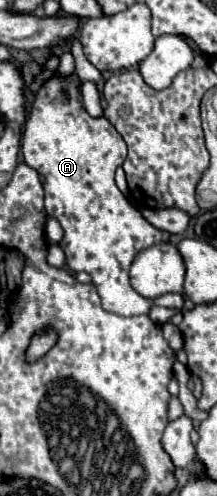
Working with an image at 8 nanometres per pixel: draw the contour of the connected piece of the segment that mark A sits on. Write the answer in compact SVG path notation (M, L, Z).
M54 75L36 93L36 101L32 105L32 111L30 111L30 117L26 121L26 129L22 135L22 153L24 153L24 161L42 175L48 215L56 217L64 229L64 237L60 241L60 247L66 253L68 267L76 273L78 271L90 273L92 283L96 285L98 295L102 299L102 307L106 311L122 315L122 317L132 317L132 315L148 313L152 305L170 307L170 309L178 309L178 311L184 307L182 293L170 293L166 297L158 297L158 299L148 301L130 287L128 269L130 269L134 255L150 245L168 241L170 235L166 231L160 231L154 225L150 225L142 217L142 213L136 207L132 207L128 203L128 199L120 193L120 189L116 187L114 171L126 159L126 143L106 117L94 119L86 113L82 97L80 97L80 81L76 75L70 75L70 77L56 77Z

